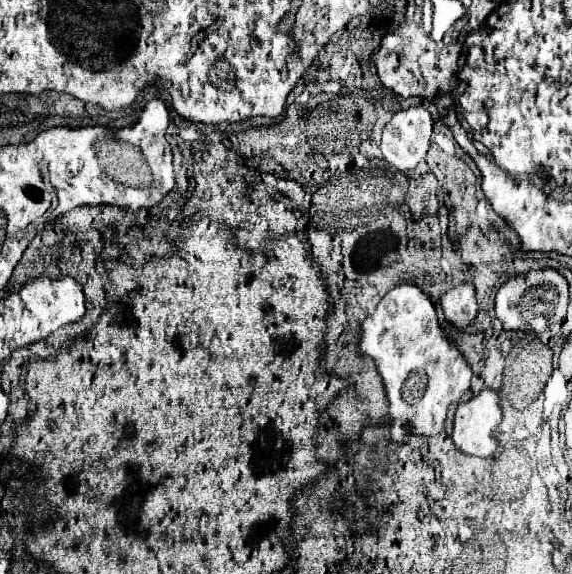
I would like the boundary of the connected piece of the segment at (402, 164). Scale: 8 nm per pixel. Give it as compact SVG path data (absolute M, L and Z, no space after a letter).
M424 107L398 111L382 133L382 155L398 171L410 171L424 161L432 135L432 117Z

